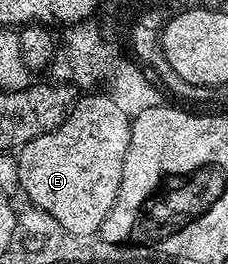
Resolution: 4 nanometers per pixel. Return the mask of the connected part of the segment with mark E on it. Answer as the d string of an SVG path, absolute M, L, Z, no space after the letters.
M91 92L91 97L79 96L73 108L58 127L32 139L17 154L22 193L29 204L51 216L60 227L74 236L92 236L104 223L108 211L116 203L124 175L124 159L130 142L131 118L120 111L111 97Z

